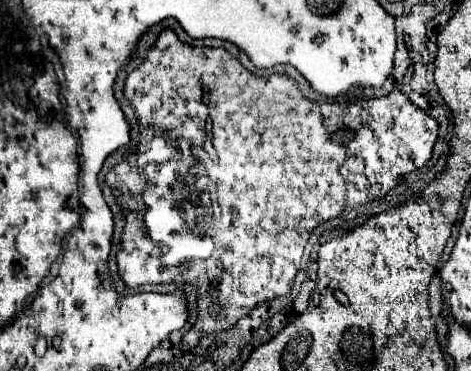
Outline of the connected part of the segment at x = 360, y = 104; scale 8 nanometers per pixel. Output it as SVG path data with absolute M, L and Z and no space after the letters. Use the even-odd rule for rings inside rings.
M164 30L148 50L144 64L128 74L124 96L132 102L140 120L140 148L131 152L124 162L116 164L106 176L106 184L112 188L124 216L140 216L136 214L141 209L137 198L141 195L144 202L148 190L160 190L172 198L174 208L180 210L188 228L204 229L202 236L214 239L210 258L166 268L160 260L160 246L152 242L146 222L144 227L128 227L126 220L124 226L122 250L116 258L120 276L128 288L170 282L198 286L198 318L184 334L182 350L194 348L204 334L222 332L236 324L258 304L288 294L310 232L318 224L340 216L346 208L386 196L408 172L426 164L438 138L438 122L414 106L400 90L384 98L318 104L302 98L294 80L280 74L256 78L224 48L188 46L180 42L172 30ZM154 138L170 140L170 144L183 138L192 148L178 147L176 158L166 164L156 166L148 162L141 167L138 158L150 150Z

